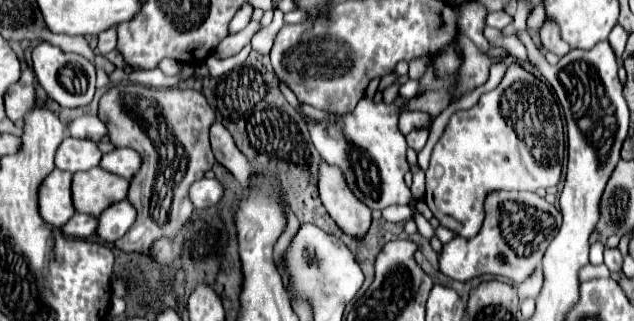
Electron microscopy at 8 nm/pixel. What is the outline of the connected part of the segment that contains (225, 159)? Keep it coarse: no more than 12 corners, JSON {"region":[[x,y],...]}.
{"region":[[211,125],[215,159],[243,185],[253,165],[237,149],[231,133]]}

